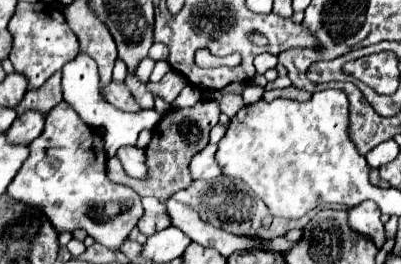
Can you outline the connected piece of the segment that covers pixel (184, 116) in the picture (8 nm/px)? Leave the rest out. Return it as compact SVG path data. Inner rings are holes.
M200 101L190 109L172 109L152 131L152 141L146 147L146 167L148 167L146 179L129 177L116 156L107 161L108 178L114 183L134 189L141 197L154 196L160 200L168 199L172 193L186 189L192 183L192 177L188 173L190 157L206 147L208 133L218 123L218 117L220 117L220 107L216 101Z

